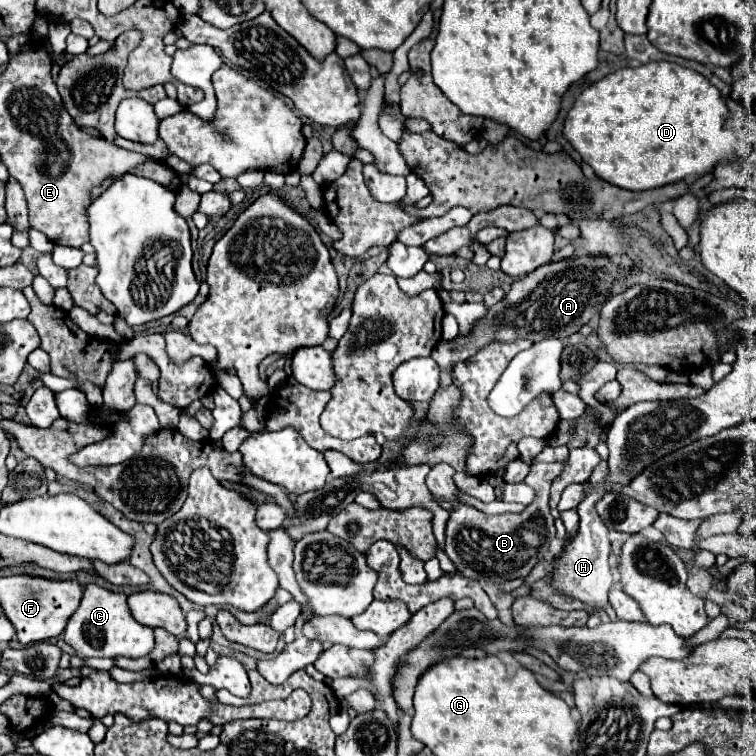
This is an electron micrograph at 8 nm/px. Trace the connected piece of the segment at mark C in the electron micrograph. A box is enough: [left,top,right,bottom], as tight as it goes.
[61,584,153,658]

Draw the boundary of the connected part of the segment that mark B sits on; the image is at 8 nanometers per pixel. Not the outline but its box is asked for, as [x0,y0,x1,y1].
[427,462,563,584]

